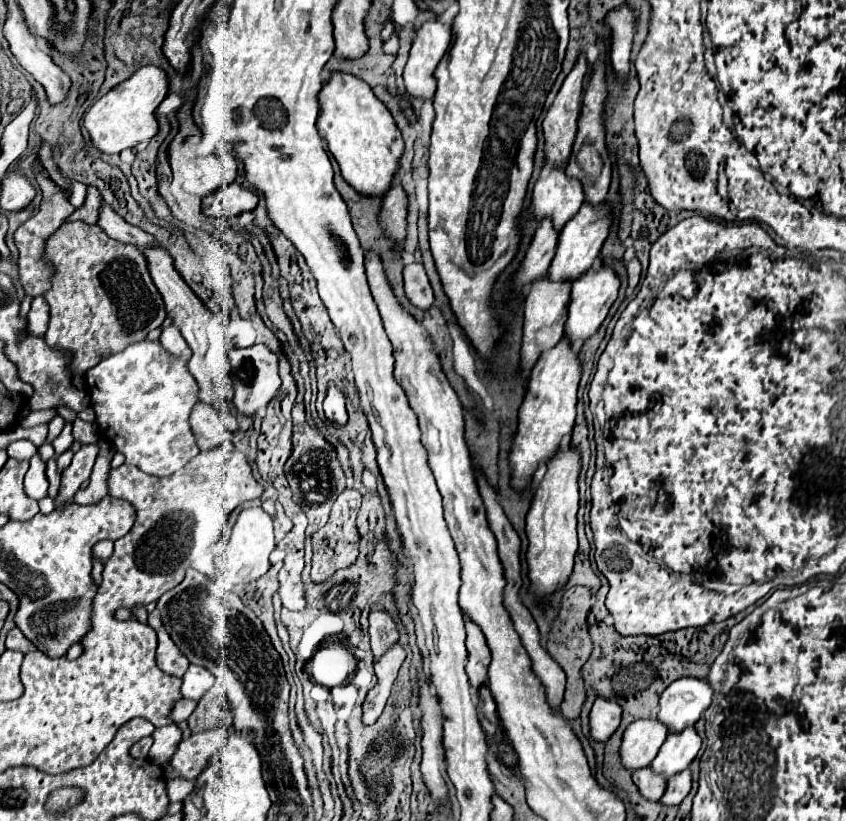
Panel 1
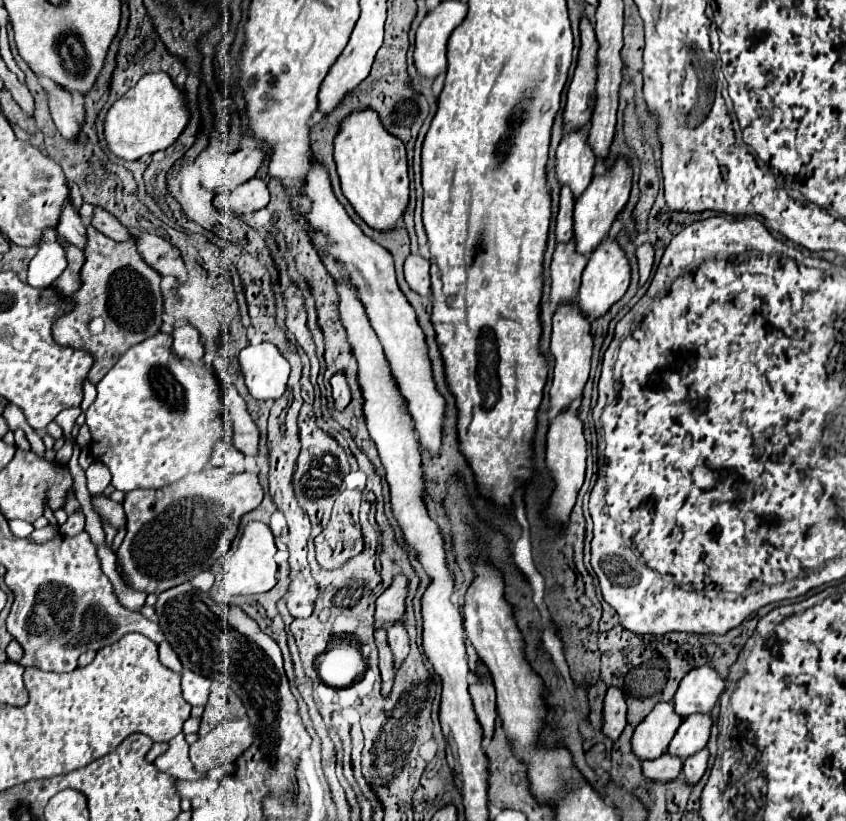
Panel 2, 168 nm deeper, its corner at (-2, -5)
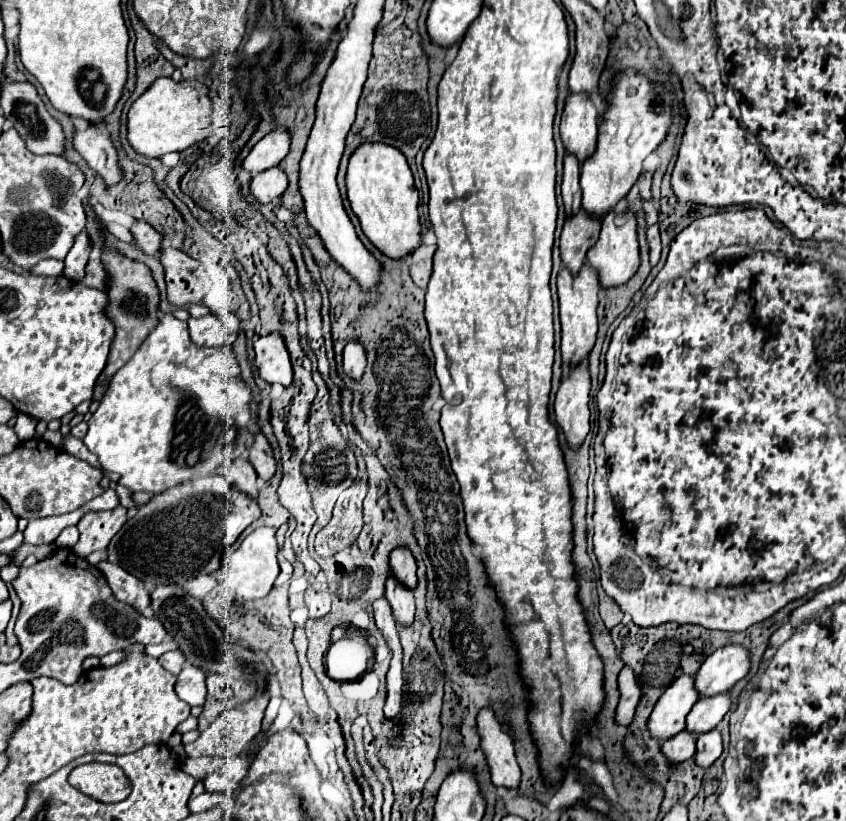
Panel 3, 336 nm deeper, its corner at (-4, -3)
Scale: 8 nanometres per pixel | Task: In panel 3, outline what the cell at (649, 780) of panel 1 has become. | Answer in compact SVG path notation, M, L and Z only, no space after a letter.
M679 732L675 738L669 738L661 746L661 754L669 758L669 762L685 762L695 754L695 736L689 732Z

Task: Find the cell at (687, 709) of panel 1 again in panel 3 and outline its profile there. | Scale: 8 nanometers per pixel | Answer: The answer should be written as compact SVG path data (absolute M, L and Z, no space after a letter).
M723 646L715 650L695 674L695 692L699 698L711 698L727 692L749 672L749 654L741 646Z

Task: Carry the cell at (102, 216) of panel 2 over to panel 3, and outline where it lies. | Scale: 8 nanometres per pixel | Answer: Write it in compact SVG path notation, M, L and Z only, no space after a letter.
M135 222L135 224L131 226L131 234L133 234L133 238L135 238L135 246L137 246L137 248L145 250L145 252L151 254L151 256L157 256L157 254L159 254L163 236L161 236L157 230L153 230L147 222Z

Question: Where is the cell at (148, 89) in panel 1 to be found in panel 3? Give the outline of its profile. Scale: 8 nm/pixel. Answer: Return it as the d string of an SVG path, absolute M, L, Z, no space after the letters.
M157 78L127 112L127 140L137 154L147 158L159 158L167 152L181 152L209 136L211 108L213 102L207 96L205 84L197 80L175 82L171 78Z

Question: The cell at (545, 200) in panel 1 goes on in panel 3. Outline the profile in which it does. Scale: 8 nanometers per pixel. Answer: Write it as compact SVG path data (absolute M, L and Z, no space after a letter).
M569 94L561 116L561 140L565 150L583 164L595 150L597 134L597 112L591 98L585 94Z

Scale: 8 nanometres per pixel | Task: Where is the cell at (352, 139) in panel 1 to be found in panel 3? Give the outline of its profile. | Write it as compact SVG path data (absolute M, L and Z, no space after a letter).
M363 142L353 150L347 166L347 198L357 214L365 236L389 258L411 254L421 244L421 224L417 214L419 192L411 168L401 150L381 142Z

